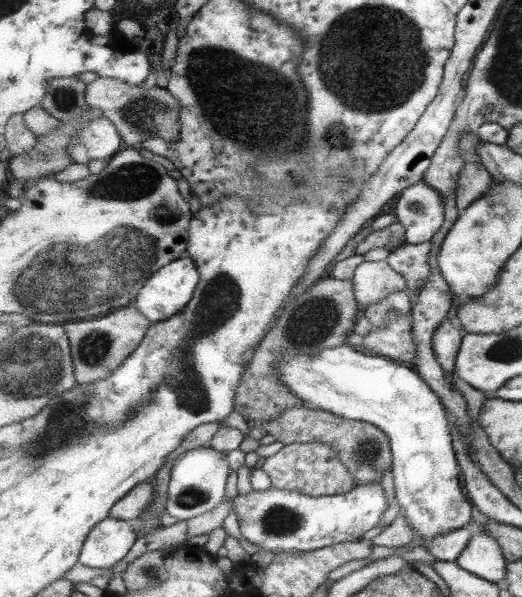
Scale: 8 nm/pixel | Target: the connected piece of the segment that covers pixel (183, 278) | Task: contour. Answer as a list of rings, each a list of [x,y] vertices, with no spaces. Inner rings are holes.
[[[184,256],[176,261],[170,262],[162,267],[144,285],[133,304],[138,308],[152,323],[167,320],[173,315],[180,314],[193,298],[196,287],[200,284],[200,269],[196,262],[189,256]]]

